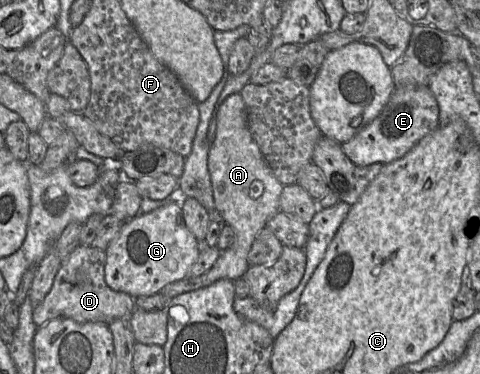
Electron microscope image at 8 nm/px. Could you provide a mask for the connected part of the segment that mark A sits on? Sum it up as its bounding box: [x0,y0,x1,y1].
[160,93,284,305]

